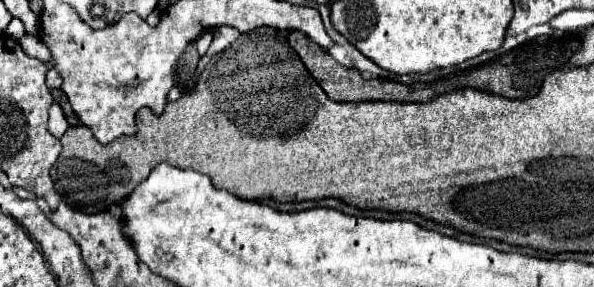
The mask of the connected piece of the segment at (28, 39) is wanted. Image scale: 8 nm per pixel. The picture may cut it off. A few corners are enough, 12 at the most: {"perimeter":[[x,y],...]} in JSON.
{"perimeter":[[26,34],[20,46],[28,56],[48,60],[50,50],[36,34]]}

